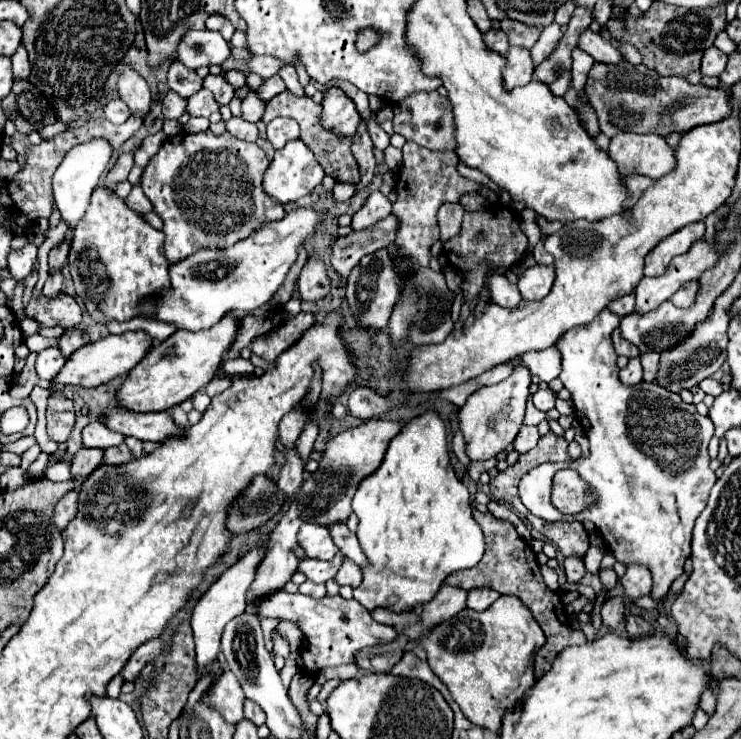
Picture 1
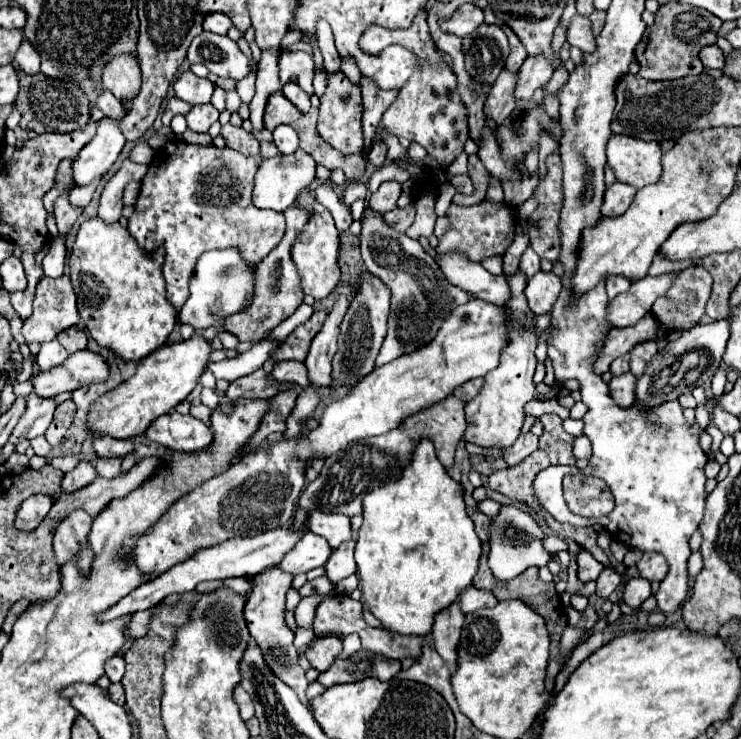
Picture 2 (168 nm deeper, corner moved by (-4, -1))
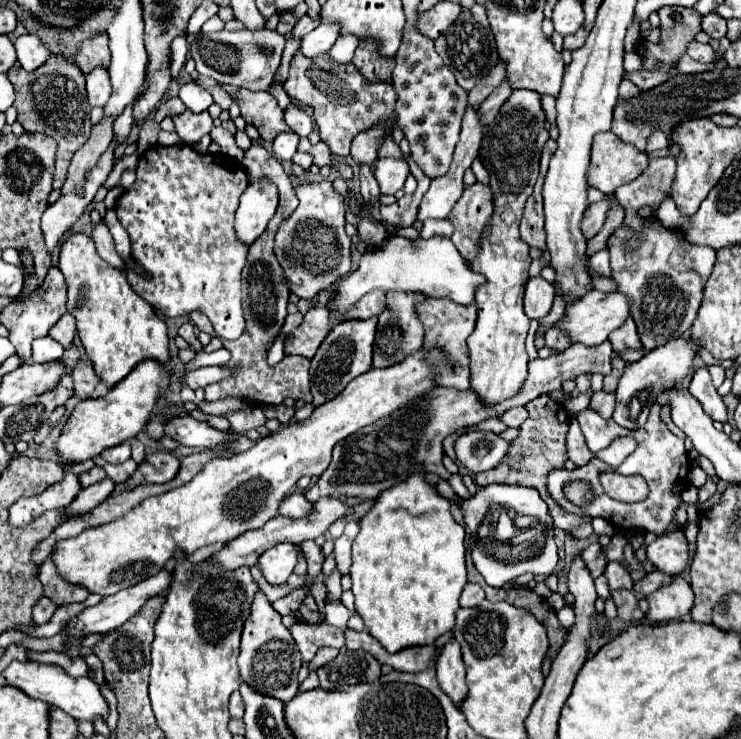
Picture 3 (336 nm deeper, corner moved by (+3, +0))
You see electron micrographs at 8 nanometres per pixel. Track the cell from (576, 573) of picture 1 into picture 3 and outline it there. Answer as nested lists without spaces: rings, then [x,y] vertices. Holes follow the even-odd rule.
[[[589,545],[589,547],[581,553],[581,559],[585,561],[585,565],[587,565],[587,569],[589,569],[589,573],[591,573],[593,579],[597,579],[597,577],[603,573],[605,565],[607,565],[607,561],[605,561],[603,555],[601,555],[601,545]]]

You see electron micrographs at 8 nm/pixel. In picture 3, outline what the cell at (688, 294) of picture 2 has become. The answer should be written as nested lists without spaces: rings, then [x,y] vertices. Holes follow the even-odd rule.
[[[653,219],[641,235],[641,247],[637,251],[625,251],[625,241],[625,227],[619,227],[619,231],[607,241],[611,271],[619,285],[617,289],[633,299],[631,315],[637,323],[645,351],[651,351],[665,345],[669,339],[681,337],[693,325],[703,299],[705,281],[715,265],[715,251],[711,247],[689,247],[689,243],[681,243],[681,239],[677,239],[673,231],[665,231],[657,219]]]

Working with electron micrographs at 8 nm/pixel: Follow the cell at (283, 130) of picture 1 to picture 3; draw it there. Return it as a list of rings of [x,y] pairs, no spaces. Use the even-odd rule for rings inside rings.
[[[293,131],[281,133],[273,141],[273,155],[279,161],[291,161],[291,157],[297,151],[297,143],[299,143],[299,135],[297,133],[293,133]]]

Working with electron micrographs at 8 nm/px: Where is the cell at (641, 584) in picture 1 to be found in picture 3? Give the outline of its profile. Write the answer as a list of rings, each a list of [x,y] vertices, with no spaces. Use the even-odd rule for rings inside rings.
[[[671,533],[665,537],[657,537],[647,547],[647,561],[655,567],[655,571],[675,575],[681,573],[687,565],[689,549],[683,533]]]

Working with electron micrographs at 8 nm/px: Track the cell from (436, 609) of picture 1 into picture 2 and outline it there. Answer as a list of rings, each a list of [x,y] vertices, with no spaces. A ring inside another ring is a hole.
[[[454,602],[448,610],[438,612],[434,620],[434,630],[432,630],[434,648],[442,656],[442,660],[452,668],[452,672],[456,670],[456,648],[460,642],[462,624],[464,624],[464,614],[460,612],[458,602]]]

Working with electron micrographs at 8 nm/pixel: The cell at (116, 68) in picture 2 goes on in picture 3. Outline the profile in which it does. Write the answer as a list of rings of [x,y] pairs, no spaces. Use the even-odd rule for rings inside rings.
[[[105,33],[85,41],[75,57],[77,65],[85,75],[89,75],[95,67],[109,67],[109,39]]]

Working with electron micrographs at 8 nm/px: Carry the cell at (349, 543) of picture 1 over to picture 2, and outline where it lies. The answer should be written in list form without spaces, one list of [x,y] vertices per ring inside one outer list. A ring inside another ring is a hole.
[[[312,512],[308,516],[306,528],[322,538],[328,540],[332,548],[338,548],[340,542],[346,542],[352,538],[350,530],[350,518],[344,514],[326,514],[326,512]]]

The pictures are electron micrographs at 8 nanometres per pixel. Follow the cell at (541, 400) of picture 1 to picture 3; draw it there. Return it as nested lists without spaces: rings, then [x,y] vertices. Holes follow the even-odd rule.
[[[513,407],[513,409],[509,409],[509,413],[501,415],[501,421],[507,427],[519,427],[525,419],[527,419],[527,409],[525,407]]]

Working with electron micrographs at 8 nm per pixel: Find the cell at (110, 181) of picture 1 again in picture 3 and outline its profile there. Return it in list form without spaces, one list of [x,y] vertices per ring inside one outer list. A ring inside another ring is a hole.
[[[101,219],[99,223],[93,225],[93,235],[91,235],[91,237],[93,237],[95,245],[97,245],[99,255],[101,255],[109,265],[125,269],[125,263],[121,261],[121,257],[119,257],[117,251],[115,251],[115,243],[113,243],[113,237],[111,237],[111,233],[109,233],[109,229],[107,229],[107,221],[105,221],[105,219]]]

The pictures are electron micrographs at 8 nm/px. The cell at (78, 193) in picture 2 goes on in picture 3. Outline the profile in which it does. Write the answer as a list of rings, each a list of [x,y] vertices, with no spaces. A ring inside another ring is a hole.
[[[131,105],[121,113],[121,119],[115,121],[113,125],[113,143],[121,145],[127,141],[129,137],[129,131],[131,131],[131,125],[133,125],[133,117],[131,117]]]

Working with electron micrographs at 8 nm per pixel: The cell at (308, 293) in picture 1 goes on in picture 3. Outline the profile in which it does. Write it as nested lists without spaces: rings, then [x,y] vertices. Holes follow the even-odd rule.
[[[329,179],[303,183],[297,189],[299,207],[275,235],[275,255],[291,285],[291,293],[313,299],[351,271],[351,239],[345,233],[345,199]]]

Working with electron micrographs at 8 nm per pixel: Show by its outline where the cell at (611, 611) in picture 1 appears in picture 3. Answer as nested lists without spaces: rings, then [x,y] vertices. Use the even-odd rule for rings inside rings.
[[[653,571],[653,573],[647,573],[641,581],[637,581],[633,585],[633,591],[635,593],[641,593],[643,597],[647,597],[649,593],[657,591],[661,585],[667,585],[671,581],[671,575],[665,575],[661,571]]]

